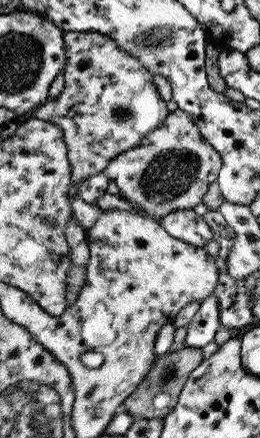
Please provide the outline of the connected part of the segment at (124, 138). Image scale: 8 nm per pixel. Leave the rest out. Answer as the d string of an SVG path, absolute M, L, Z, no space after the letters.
M67 31L63 33L62 41L66 57L62 73L64 77L62 90L56 98L48 95L47 99L28 117L48 121L56 125L63 134L70 167L68 198L77 195L78 185L81 185L88 177L104 171L104 167L116 155L131 150L131 147L135 147L150 131L159 127L168 112L165 106L166 101L159 97L159 92L156 91L151 81L153 75L145 71L146 67L139 63L135 56L125 55L123 50L115 47L111 39L95 31L81 31L81 33Z

